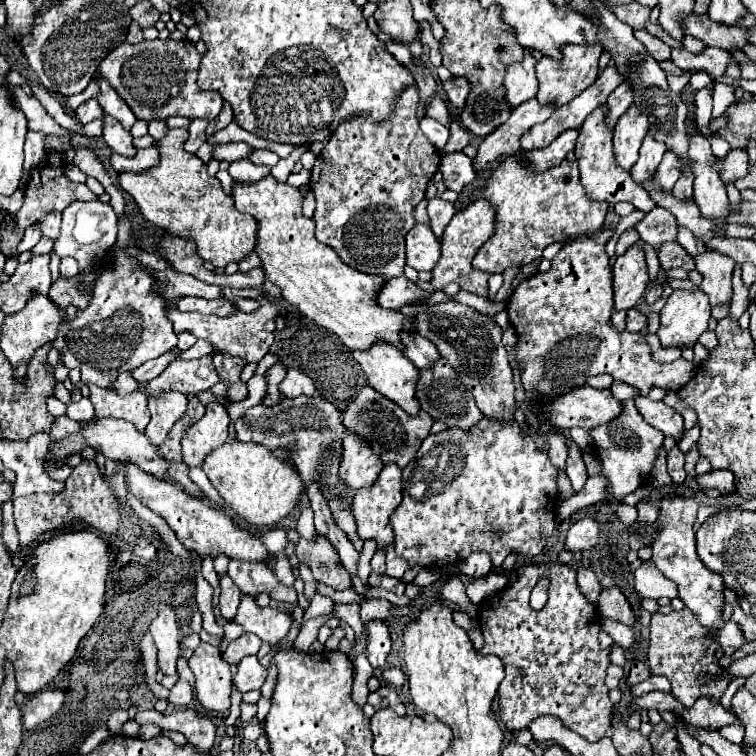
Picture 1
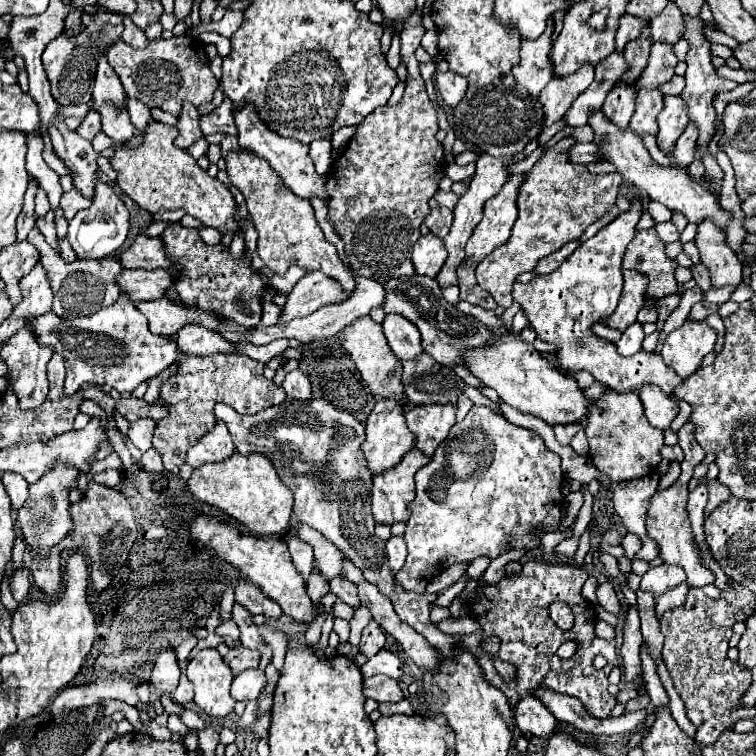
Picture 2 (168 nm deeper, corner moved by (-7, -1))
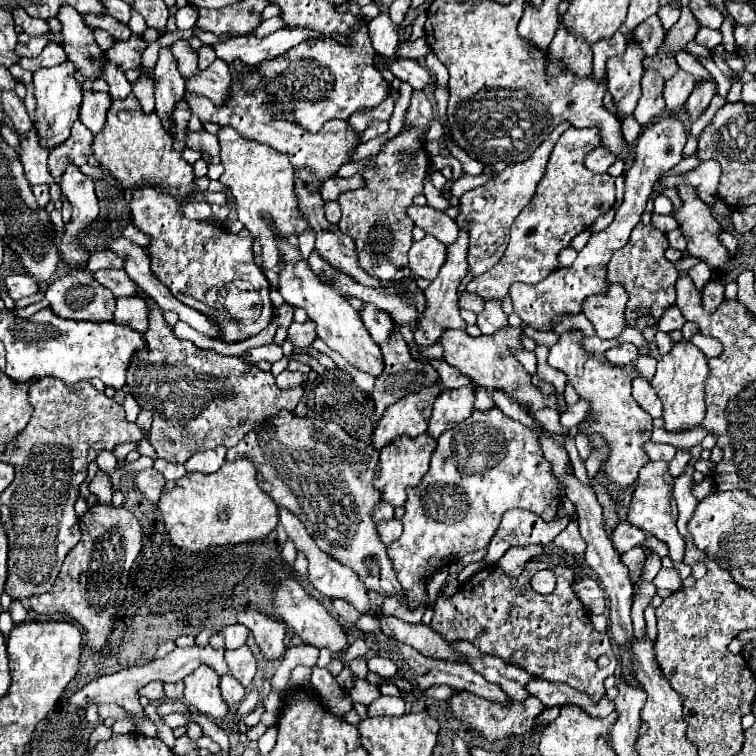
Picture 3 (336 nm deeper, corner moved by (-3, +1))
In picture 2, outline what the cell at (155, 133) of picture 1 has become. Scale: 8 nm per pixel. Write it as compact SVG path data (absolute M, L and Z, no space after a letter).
M125 99L125 107L127 107L127 111L129 111L129 117L131 117L131 121L133 121L133 125L139 129L139 131L143 131L143 127L149 123L149 119L151 119L151 113L149 113L149 107L147 105L143 105L143 103L139 103L139 101L135 101L135 99Z

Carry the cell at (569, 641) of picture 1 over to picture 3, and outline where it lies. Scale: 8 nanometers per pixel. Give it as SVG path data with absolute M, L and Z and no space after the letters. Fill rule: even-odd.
M529 561L517 579L511 579L499 567L485 567L471 575L455 595L437 599L431 629L439 631L447 641L471 641L481 653L501 657L503 661L525 669L533 677L541 677L551 683L567 683L573 689L587 693L593 701L599 701L605 697L603 681L615 671L617 661L609 635L593 629L583 603L575 597L575 591L571 591L573 581L573 567L551 567L543 561ZM547 567L555 573L557 587L551 595L541 595L531 587L529 579L531 573ZM599 655L607 655L611 659L609 667L597 667L595 661Z

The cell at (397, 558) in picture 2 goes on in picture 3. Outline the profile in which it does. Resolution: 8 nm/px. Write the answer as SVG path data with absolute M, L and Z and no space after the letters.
M391 519L387 523L379 523L377 525L377 531L379 531L379 537L385 545L391 545L391 541L399 539L401 537L401 523L397 519Z

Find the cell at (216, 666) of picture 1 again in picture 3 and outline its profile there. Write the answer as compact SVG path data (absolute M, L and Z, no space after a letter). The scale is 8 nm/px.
M199 665L185 679L185 701L197 711L211 719L227 715L229 707L219 693L219 675L209 665Z

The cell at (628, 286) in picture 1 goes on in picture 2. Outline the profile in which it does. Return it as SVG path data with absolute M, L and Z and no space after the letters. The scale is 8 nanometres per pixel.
M623 271L623 291L621 291L621 299L617 309L603 319L603 325L613 327L617 331L625 331L629 325L633 325L637 321L637 313L645 303L645 287L647 287L647 279L643 279L639 273L635 271Z

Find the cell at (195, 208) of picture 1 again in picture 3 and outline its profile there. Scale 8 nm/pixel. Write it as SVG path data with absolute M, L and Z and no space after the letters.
M133 95L125 101L113 101L103 131L93 139L93 155L99 165L105 167L127 191L141 187L157 187L163 191L187 189L187 203L203 201L203 193L195 189L193 167L181 157L179 151L173 149L173 137L163 129L161 119L155 113L143 113Z

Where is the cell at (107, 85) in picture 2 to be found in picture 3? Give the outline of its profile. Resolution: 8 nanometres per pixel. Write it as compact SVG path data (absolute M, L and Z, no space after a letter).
M63 5L63 9L57 13L57 19L63 25L61 37L67 59L73 61L87 79L101 79L107 63L105 51L99 49L97 41L93 39L93 31L83 21L83 15L77 9Z

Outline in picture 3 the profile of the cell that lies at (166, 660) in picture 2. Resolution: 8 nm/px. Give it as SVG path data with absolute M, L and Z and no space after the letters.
M151 681L149 685L145 685L139 695L145 695L151 701L163 701L165 693L163 693L163 681Z

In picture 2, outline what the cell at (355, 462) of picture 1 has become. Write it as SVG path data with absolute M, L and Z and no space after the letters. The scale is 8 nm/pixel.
M381 399L375 403L369 421L367 421L367 441L363 443L363 455L369 461L369 467L373 473L383 473L391 467L395 467L395 463L399 463L399 459L411 449L415 447L415 433L407 427L405 423L405 413L401 403L393 401L393 399Z

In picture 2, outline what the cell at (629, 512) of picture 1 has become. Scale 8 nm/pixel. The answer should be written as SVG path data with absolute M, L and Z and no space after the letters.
M627 533L625 535L625 539L623 539L623 549L625 549L625 557L627 559L635 559L635 553L639 551L639 539L637 539L637 535L631 535L631 533Z

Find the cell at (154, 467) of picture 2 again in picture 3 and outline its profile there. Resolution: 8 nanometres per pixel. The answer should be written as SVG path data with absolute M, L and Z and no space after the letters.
M149 467L149 469L143 469L141 473L137 473L135 483L143 491L143 495L151 501L151 505L155 505L161 495L161 489L165 485L165 479L155 467Z

